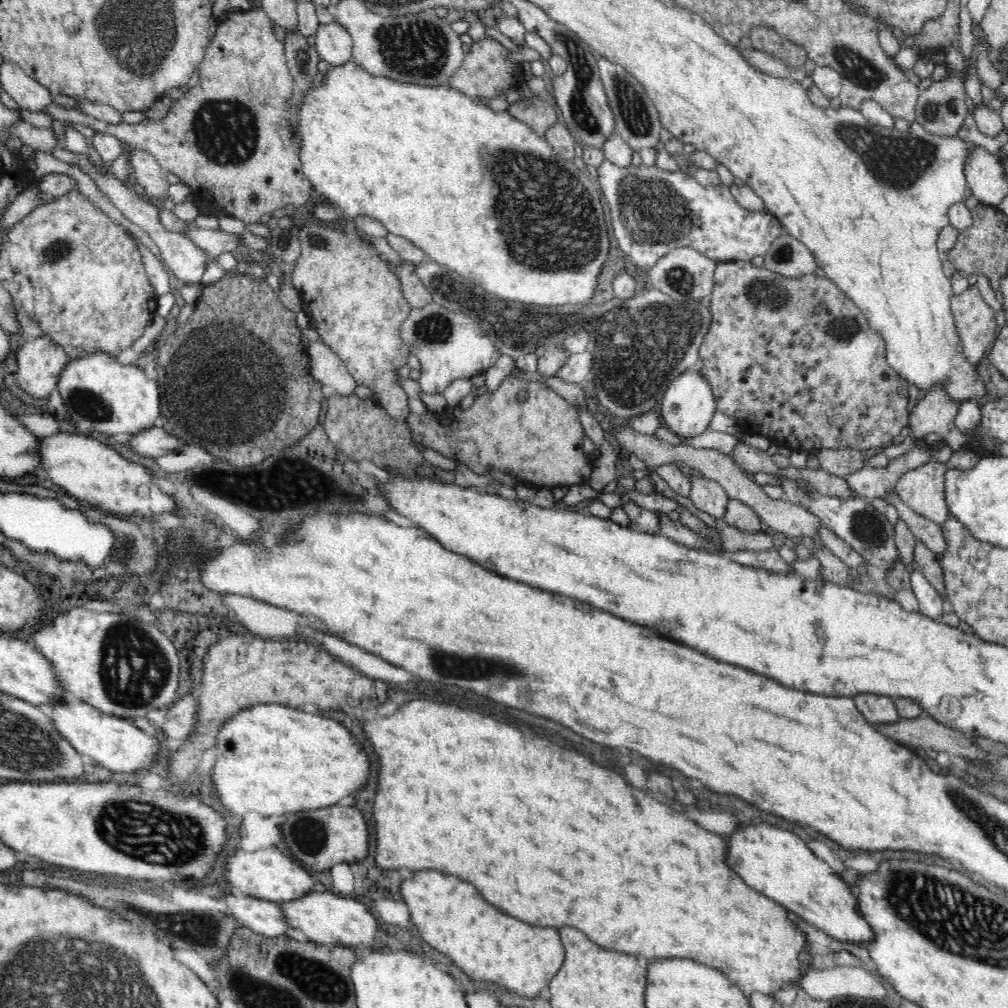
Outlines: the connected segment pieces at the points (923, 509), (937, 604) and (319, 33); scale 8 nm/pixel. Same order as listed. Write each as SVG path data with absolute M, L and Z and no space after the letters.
M966 449L955 451L952 456L945 462L930 460L930 462L909 470L900 476L895 484L895 491L898 493L898 498L906 503L912 511L919 514L921 517L926 517L927 520L941 525L950 518L950 511L947 510L946 502L943 500L943 485L945 482L945 472L948 469L966 469L971 464L971 457Z
M911 568L910 578L914 595L920 604L918 612L934 620L940 620L945 604L938 590L923 575L922 571Z
M330 21L320 24L315 34L316 51L320 59L330 63L331 67L340 66L352 60L353 41L340 23Z

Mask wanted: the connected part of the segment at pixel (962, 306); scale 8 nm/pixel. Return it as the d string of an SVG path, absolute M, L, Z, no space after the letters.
M976 285L951 298L951 309L961 340L962 354L970 364L985 365L986 354L996 338L996 310L980 295Z

